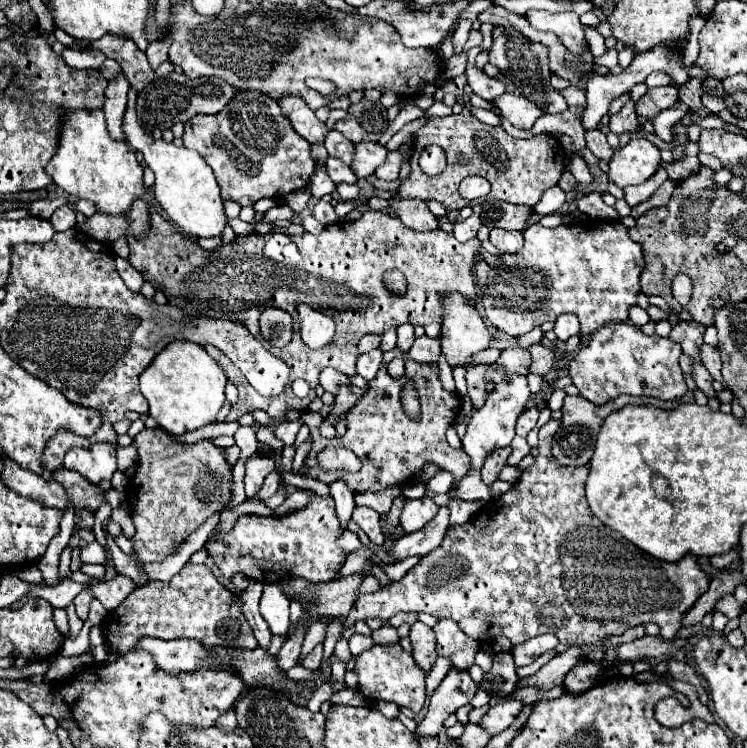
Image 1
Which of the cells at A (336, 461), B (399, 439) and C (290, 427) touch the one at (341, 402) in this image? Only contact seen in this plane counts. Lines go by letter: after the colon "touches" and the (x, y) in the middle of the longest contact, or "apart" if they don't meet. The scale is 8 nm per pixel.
A: apart
B: touches (354, 404)
C: apart

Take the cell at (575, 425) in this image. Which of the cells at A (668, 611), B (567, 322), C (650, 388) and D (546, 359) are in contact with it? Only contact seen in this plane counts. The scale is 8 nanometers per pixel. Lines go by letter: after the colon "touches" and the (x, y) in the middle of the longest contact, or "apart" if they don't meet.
A: touches (554, 455)
B: apart
C: touches (628, 394)
D: apart

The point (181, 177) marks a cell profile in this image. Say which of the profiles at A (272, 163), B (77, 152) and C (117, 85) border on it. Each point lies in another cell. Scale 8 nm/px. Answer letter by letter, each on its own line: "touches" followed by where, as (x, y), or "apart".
A: touches (208, 166)
B: touches (130, 147)
C: touches (122, 120)

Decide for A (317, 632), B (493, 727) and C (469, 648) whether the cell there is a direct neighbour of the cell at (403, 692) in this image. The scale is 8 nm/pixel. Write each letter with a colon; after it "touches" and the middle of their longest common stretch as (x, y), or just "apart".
A: apart
B: apart
C: apart

